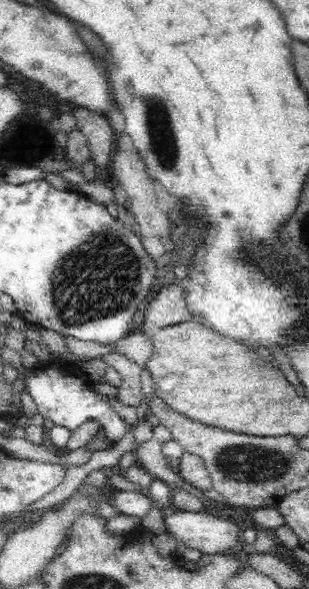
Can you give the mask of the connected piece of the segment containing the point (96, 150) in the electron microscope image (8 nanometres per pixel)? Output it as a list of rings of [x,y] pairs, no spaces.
[[[78,107],[73,112],[76,127],[86,137],[91,159],[98,167],[106,167],[111,161],[113,130],[106,115]]]

